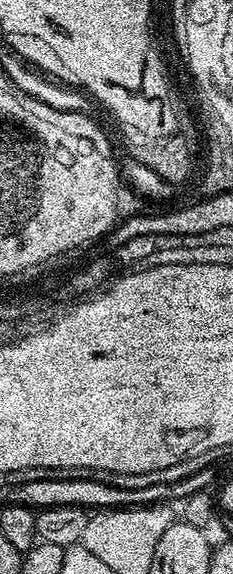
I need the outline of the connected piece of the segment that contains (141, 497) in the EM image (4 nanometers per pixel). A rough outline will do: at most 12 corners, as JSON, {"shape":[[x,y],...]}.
{"shape":[[212,467],[141,490],[95,481],[27,482],[19,504],[108,510],[184,501],[210,487]]}

